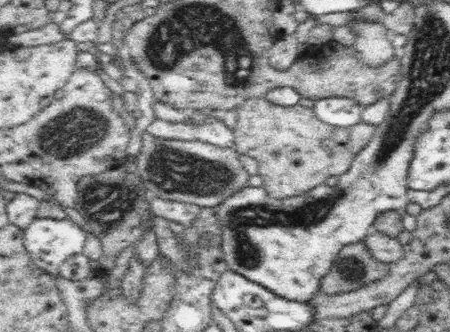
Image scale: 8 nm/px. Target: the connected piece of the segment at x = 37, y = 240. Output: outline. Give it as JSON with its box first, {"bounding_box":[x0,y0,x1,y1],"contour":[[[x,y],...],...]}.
{"bounding_box":[22,216,86,276],"contour":[[[63,216],[61,220],[35,218],[23,229],[22,241],[32,265],[51,276],[59,276],[62,262],[82,253],[86,237],[86,231]]]}

